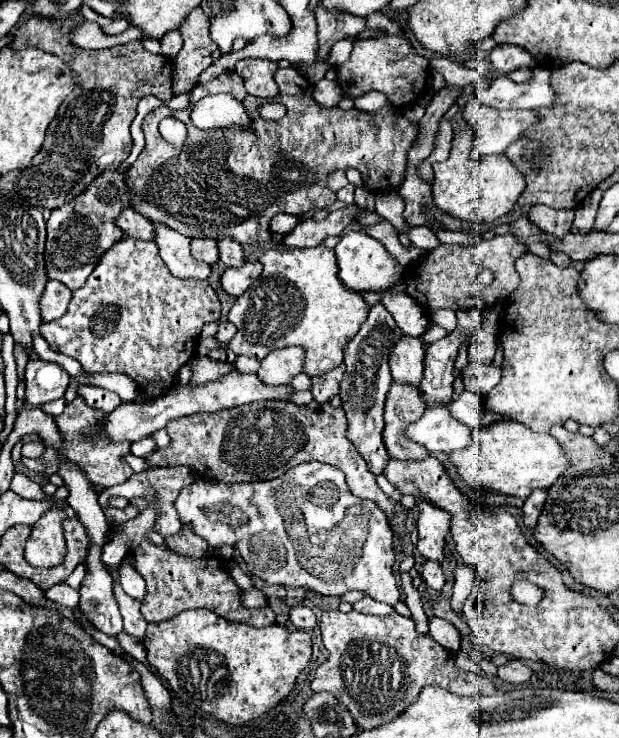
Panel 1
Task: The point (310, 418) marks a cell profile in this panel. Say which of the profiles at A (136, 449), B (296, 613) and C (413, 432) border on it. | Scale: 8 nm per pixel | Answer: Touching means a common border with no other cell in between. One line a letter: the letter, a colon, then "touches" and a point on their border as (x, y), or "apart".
A: touches (150, 451)
B: apart
C: apart

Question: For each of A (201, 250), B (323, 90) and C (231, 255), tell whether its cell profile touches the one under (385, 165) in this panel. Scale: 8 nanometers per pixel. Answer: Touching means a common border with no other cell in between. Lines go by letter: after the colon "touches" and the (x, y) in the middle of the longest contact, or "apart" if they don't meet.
A: touches (203, 237)
B: touches (319, 104)
C: touches (231, 239)

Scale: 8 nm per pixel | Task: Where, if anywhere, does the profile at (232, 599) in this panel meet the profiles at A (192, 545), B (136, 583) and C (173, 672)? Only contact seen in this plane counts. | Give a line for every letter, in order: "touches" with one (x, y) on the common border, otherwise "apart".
A: touches (186, 555)
B: touches (141, 577)
C: touches (216, 616)

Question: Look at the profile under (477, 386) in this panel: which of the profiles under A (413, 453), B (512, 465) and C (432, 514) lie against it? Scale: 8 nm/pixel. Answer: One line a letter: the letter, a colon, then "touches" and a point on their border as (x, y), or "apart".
A: apart
B: apart
C: apart

